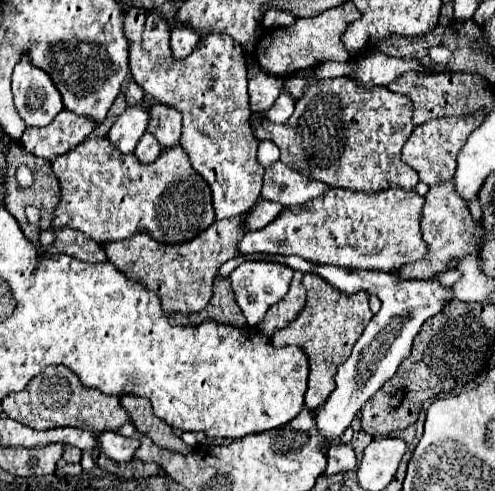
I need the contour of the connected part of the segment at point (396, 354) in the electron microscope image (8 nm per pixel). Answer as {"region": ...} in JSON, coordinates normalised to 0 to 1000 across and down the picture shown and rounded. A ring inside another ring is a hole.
{"region":[[[511,517],[511,521],[483,521],[455,534],[442,550],[446,562],[463,562],[487,534],[495,530],[547,530],[576,538],[604,554],[628,554],[657,566],[669,582],[689,591],[693,599],[717,599],[725,591],[758,599],[770,615],[768,631],[756,640],[713,709],[713,721],[697,741],[685,745],[677,778],[681,790],[669,798],[661,819],[640,831],[640,872],[657,888],[661,900],[681,896],[709,855],[721,847],[729,827],[802,758],[806,741],[826,725],[834,688],[851,672],[851,660],[895,631],[895,623],[915,607],[915,587],[895,582],[883,566],[871,570],[806,570],[796,556],[772,550],[693,550],[685,542],[636,542],[604,521],[543,521],[543,517]]]}

